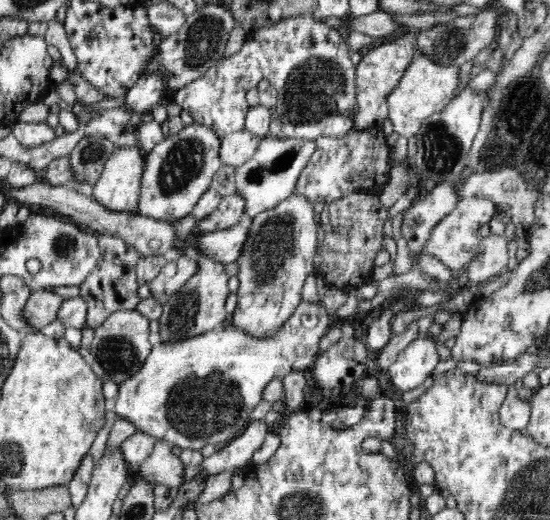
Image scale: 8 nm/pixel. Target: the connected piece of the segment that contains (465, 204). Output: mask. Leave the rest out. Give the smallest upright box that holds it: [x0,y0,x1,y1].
[425,198,503,275]

